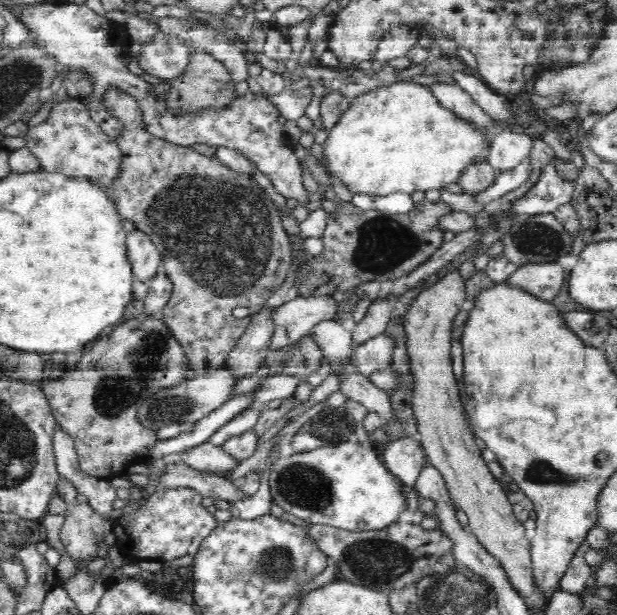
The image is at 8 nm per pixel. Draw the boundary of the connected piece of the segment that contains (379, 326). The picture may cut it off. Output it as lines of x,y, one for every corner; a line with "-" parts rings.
379,298
373,300
364,315
364,318
356,324
352,332
352,340
356,344
362,344
385,331
389,325
393,311
391,298

